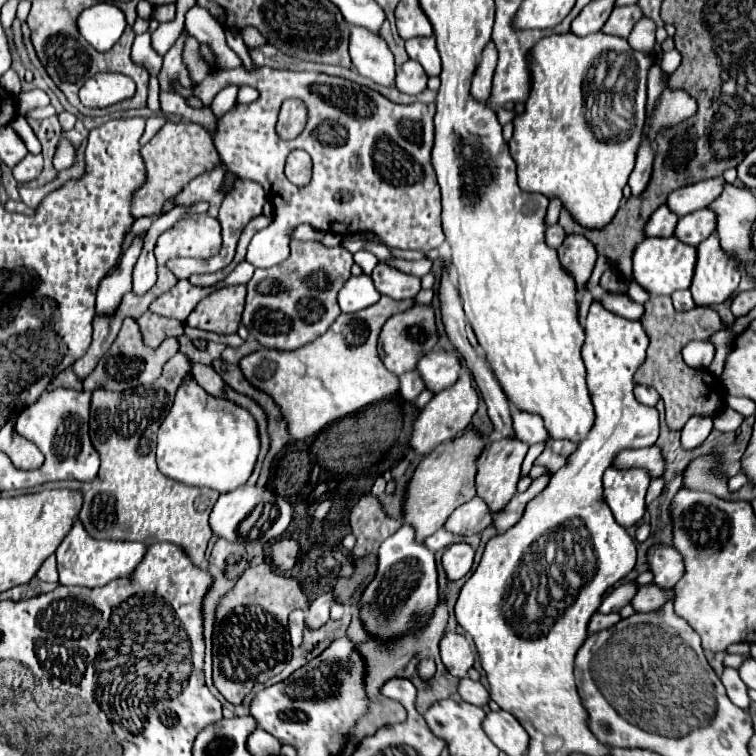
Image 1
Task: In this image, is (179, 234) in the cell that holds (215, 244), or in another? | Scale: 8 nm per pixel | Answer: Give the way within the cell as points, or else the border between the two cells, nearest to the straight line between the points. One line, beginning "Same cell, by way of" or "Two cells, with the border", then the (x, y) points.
Same cell, by way of (197, 239)

